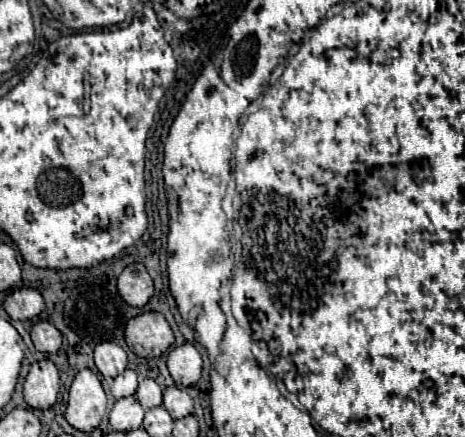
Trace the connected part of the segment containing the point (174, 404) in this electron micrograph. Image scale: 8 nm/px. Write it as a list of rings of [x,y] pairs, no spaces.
[[[176,385],[164,389],[164,403],[162,403],[162,405],[164,405],[164,409],[172,415],[172,419],[186,417],[186,415],[190,415],[190,413],[194,411],[194,401],[192,401],[192,397],[190,397],[186,391],[178,389]]]

